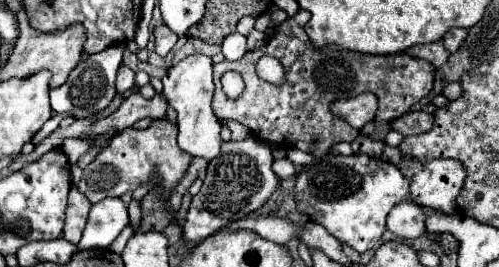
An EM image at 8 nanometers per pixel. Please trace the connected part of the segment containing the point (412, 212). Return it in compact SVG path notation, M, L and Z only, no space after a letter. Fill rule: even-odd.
M406 200L406 202L402 202L390 210L386 228L394 236L414 240L414 238L426 234L426 218L428 216L426 216L422 206Z

